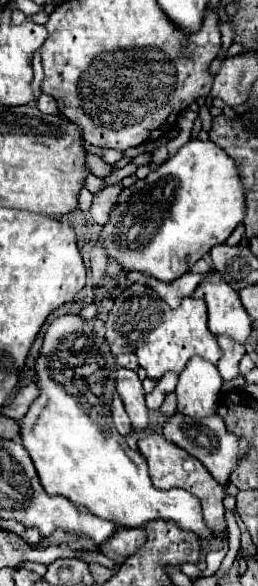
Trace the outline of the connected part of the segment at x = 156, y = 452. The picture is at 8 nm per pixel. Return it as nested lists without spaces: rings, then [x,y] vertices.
[[[148,434],[144,438],[140,438],[138,448],[142,452],[142,456],[148,460],[148,468],[150,468],[150,478],[154,482],[156,488],[184,488],[190,494],[194,494],[204,510],[204,522],[206,526],[212,530],[214,536],[224,536],[226,534],[226,518],[224,518],[224,488],[214,482],[214,478],[210,476],[210,472],[204,468],[204,464],[190,456],[186,450],[182,450],[180,446],[168,442],[162,434]]]

